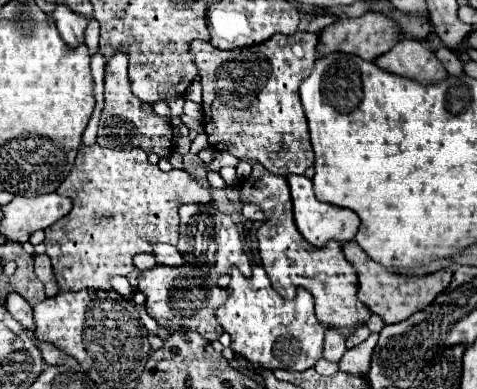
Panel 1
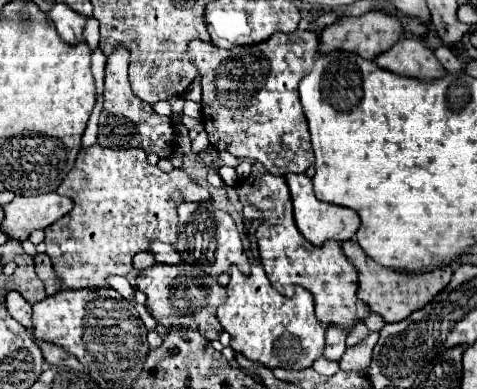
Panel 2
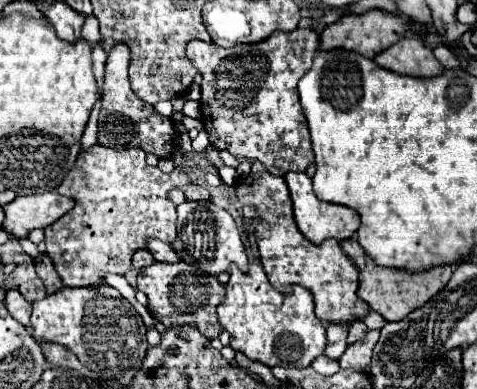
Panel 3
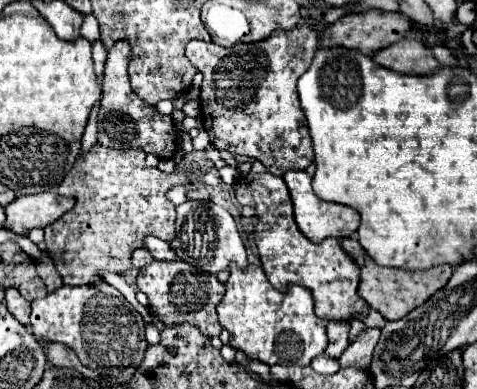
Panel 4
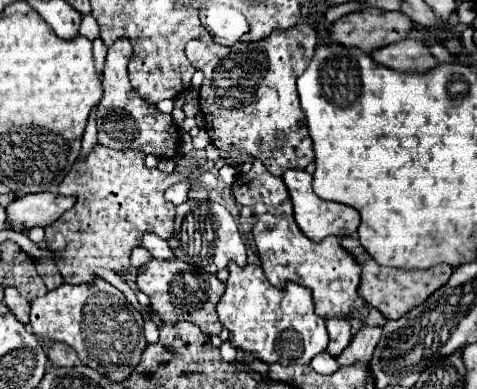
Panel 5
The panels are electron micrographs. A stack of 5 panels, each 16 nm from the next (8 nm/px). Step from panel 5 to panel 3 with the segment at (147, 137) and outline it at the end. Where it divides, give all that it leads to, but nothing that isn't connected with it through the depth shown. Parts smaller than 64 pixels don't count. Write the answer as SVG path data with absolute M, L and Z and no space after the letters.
M120 42L112 52L108 52L106 60L106 78L102 92L102 110L98 118L98 144L108 148L140 148L146 154L156 154L158 158L172 158L176 152L176 128L170 116L162 116L154 110L154 106L144 104L132 88L128 80L128 62L130 48Z

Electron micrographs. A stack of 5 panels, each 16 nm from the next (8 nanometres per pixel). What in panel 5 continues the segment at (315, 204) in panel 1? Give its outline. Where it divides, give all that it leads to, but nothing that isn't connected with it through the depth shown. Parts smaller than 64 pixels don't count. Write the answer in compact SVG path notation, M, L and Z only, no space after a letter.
M288 170L284 172L282 176L288 192L290 192L290 198L292 198L292 204L294 204L294 218L300 226L300 230L314 242L322 240L324 236L346 236L346 234L352 234L356 232L358 224L360 224L360 214L358 210L354 210L352 206L346 206L346 204L338 204L338 202L326 202L322 198L318 198L312 190L312 176L306 172L306 170Z

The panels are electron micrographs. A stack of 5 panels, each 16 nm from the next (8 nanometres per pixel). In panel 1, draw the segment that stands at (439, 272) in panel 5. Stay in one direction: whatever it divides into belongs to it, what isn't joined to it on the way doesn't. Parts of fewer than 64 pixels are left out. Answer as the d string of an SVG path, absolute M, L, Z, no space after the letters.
M356 240L344 242L344 256L348 258L348 262L352 262L352 266L358 272L360 278L360 286L358 286L358 300L364 302L370 312L382 316L382 320L386 324L394 324L400 322L404 318L408 318L410 314L422 310L424 306L428 306L452 280L452 270L444 268L432 274L424 274L424 276L404 276L404 274L394 274L390 270L386 270L384 266L376 264L360 246Z

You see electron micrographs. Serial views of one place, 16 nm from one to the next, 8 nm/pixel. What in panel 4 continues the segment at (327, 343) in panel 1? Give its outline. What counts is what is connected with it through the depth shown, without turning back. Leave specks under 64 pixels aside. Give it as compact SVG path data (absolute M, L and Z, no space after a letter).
M328 320L326 328L328 328L328 348L326 348L326 354L332 356L332 358L338 358L344 352L344 348L348 346L350 322L348 320Z

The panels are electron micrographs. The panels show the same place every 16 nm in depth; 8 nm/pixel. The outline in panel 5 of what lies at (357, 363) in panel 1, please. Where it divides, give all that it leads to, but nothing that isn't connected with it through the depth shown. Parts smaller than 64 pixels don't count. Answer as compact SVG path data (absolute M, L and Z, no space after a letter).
M364 326L358 334L354 334L348 348L336 356L338 364L354 364L354 362L370 362L370 356L374 352L374 346L380 340L380 326Z

